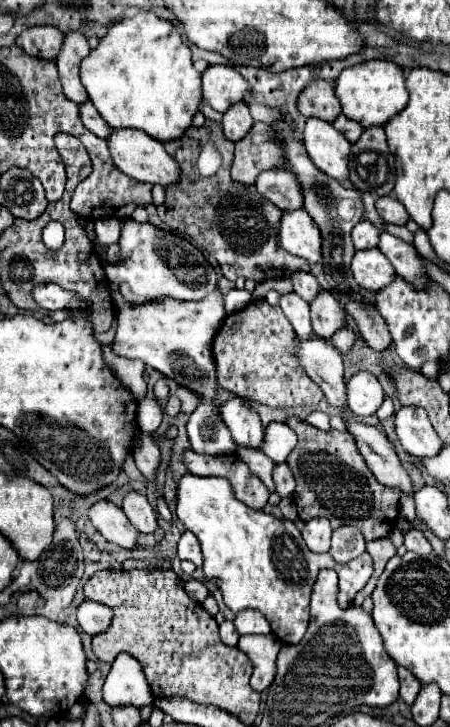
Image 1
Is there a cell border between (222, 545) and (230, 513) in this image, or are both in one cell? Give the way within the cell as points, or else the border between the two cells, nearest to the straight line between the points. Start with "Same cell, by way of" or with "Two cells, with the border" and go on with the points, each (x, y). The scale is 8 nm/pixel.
Same cell, by way of (222, 544)

